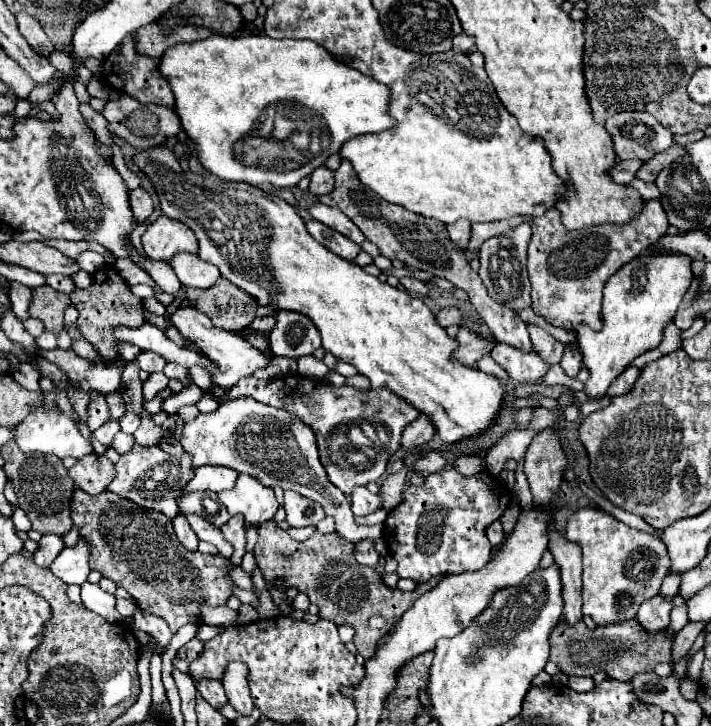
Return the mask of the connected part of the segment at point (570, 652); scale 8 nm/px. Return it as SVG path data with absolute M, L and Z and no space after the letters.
M561 618L555 630L551 630L549 644L549 660L553 660L567 676L593 676L595 672L605 670L609 678L627 682L627 678L633 678L637 672L649 672L657 662L669 662L673 638L665 638L665 632L649 634L639 626L639 622L633 620L589 630L583 622L567 626L567 622Z

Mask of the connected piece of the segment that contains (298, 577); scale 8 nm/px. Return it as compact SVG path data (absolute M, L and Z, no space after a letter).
M273 520L257 526L259 538L255 544L255 560L267 584L275 584L283 580L287 588L297 588L307 594L309 602L319 608L319 616L335 622L337 626L349 624L355 628L355 646L363 658L371 658L375 654L375 644L381 636L399 622L399 618L413 606L413 594L391 590L385 586L381 576L355 562L353 544L341 538L337 532L321 534L315 532L311 538L297 542L285 530L281 530Z

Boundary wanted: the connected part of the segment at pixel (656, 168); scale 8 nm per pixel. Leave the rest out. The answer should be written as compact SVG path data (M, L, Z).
M673 144L667 152L655 154L655 158L643 162L643 166L639 168L639 174L637 174L635 178L643 180L643 182L655 182L657 174L659 174L665 166L669 166L669 164L673 164L677 158L681 158L683 154L685 154L685 148L683 148L681 144Z

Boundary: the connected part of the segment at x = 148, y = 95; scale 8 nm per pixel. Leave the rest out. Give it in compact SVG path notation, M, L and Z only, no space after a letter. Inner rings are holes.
M135 34L127 36L127 38L123 40L123 44L109 54L109 58L103 62L103 80L105 80L109 86L117 88L117 90L121 90L121 86L123 86L123 90L125 90L129 96L139 98L139 102L143 102L143 104L153 102L153 104L159 104L159 106L173 108L173 106L175 106L175 98L173 98L171 88L167 86L167 80L159 74L159 58L139 56L139 54L135 52L135 42L133 42L133 40L135 40Z

